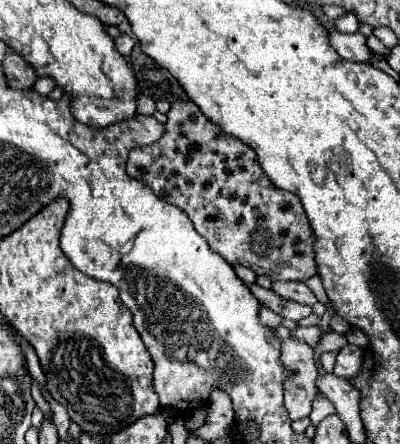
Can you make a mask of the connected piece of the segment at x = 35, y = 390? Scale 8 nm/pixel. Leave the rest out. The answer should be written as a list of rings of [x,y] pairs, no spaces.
[[[34,379],[32,381],[32,386],[31,386],[31,395],[32,395],[35,403],[38,405],[38,407],[43,412],[43,414],[45,416],[47,416],[49,418],[49,420],[53,423],[53,414],[50,411],[49,404],[42,396],[40,388]]]

